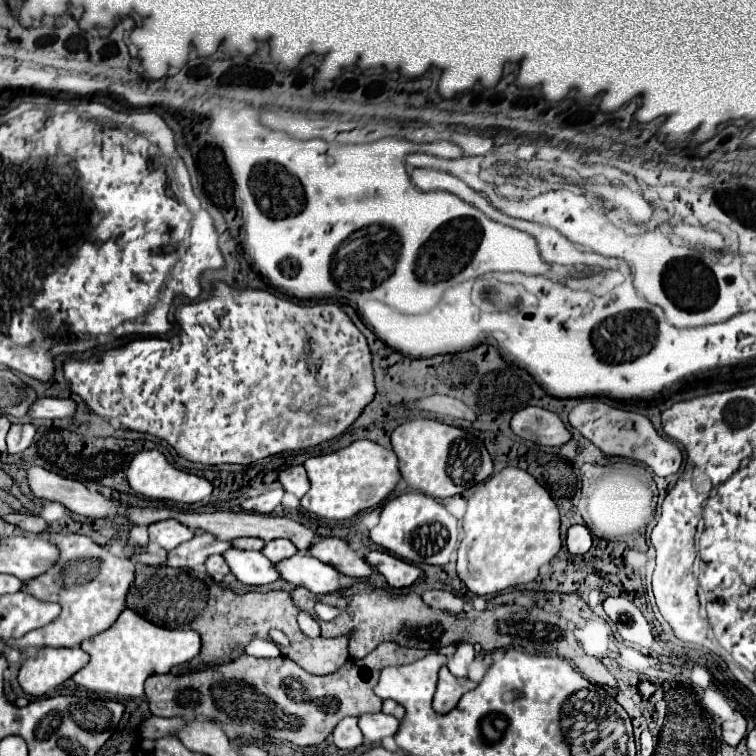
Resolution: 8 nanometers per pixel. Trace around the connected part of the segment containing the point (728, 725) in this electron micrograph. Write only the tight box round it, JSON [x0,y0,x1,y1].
[722,712,746,746]

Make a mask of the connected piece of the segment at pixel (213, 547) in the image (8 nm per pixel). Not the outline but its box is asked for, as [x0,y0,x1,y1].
[166,534,230,578]

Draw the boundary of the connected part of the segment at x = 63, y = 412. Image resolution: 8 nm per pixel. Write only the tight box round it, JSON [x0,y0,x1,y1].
[32,398,76,418]

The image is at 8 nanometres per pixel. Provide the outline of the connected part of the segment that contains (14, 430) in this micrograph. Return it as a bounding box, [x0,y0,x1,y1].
[6,424,36,454]

